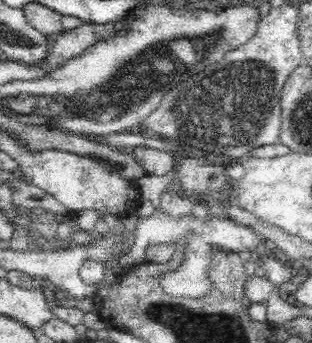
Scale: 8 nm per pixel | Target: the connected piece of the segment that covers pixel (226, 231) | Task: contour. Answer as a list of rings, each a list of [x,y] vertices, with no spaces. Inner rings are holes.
[[[162,209],[155,210],[146,218],[139,218],[135,231],[136,234],[132,235],[136,235],[136,245],[165,244],[166,242],[178,245],[180,238],[186,242],[183,252],[184,261],[172,271],[162,273],[159,278],[160,287],[172,298],[184,296],[188,299],[204,299],[204,296],[212,293],[213,283],[211,283],[207,271],[210,267],[211,257],[216,251],[250,251],[253,253],[258,244],[266,240],[262,234],[256,233],[254,228],[243,226],[231,219],[220,219],[209,214],[208,221],[200,221],[191,213],[188,217],[174,219],[166,215]]]

